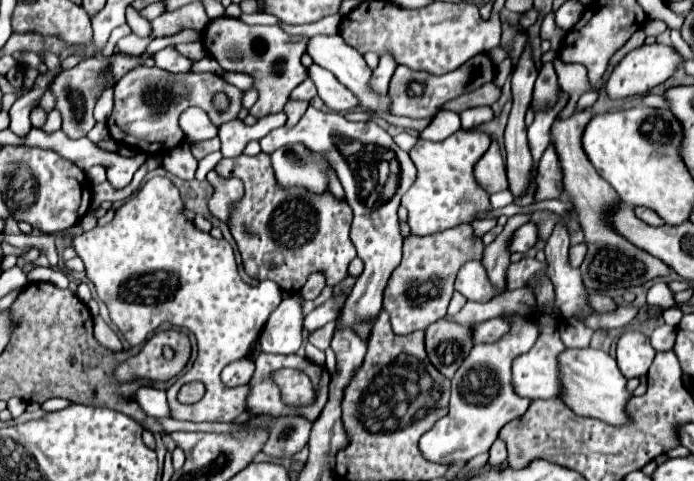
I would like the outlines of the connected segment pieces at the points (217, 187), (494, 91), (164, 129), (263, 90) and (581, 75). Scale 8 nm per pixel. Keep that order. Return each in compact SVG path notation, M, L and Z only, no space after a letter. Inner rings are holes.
M214 170L208 172L206 180L214 186L214 196L210 198L210 212L220 218L222 222L228 222L230 208L234 202L238 202L244 195L244 184L239 178L220 178Z
M492 82L480 86L478 90L466 92L460 98L454 98L452 102L446 102L440 110L452 110L452 112L462 112L466 108L474 106L492 106L500 96L500 88L496 88Z
M140 66L130 70L120 82L118 82L118 92L114 94L114 112L108 118L108 130L110 136L126 146L132 146L140 152L146 154L164 154L166 150L176 148L182 140L184 134L178 126L180 114L190 108L190 106L200 106L212 120L212 124L220 126L224 122L230 122L236 118L242 102L242 92L224 82L216 74L170 74L160 68L148 68ZM224 92L230 100L226 110L218 110L214 106L214 94Z
M220 16L210 20L204 28L202 44L208 56L216 58L216 62L224 70L242 72L254 78L252 88L258 92L258 100L248 110L254 118L283 111L290 92L308 76L308 70L300 62L300 56L306 52L308 40L290 38L280 26L248 26L238 18Z
M558 56L554 58L554 66L556 66L556 74L558 74L558 84L564 92L570 94L570 100L565 108L560 112L558 118L567 118L571 116L576 109L578 98L592 90L588 82L586 68L578 63L564 64Z

